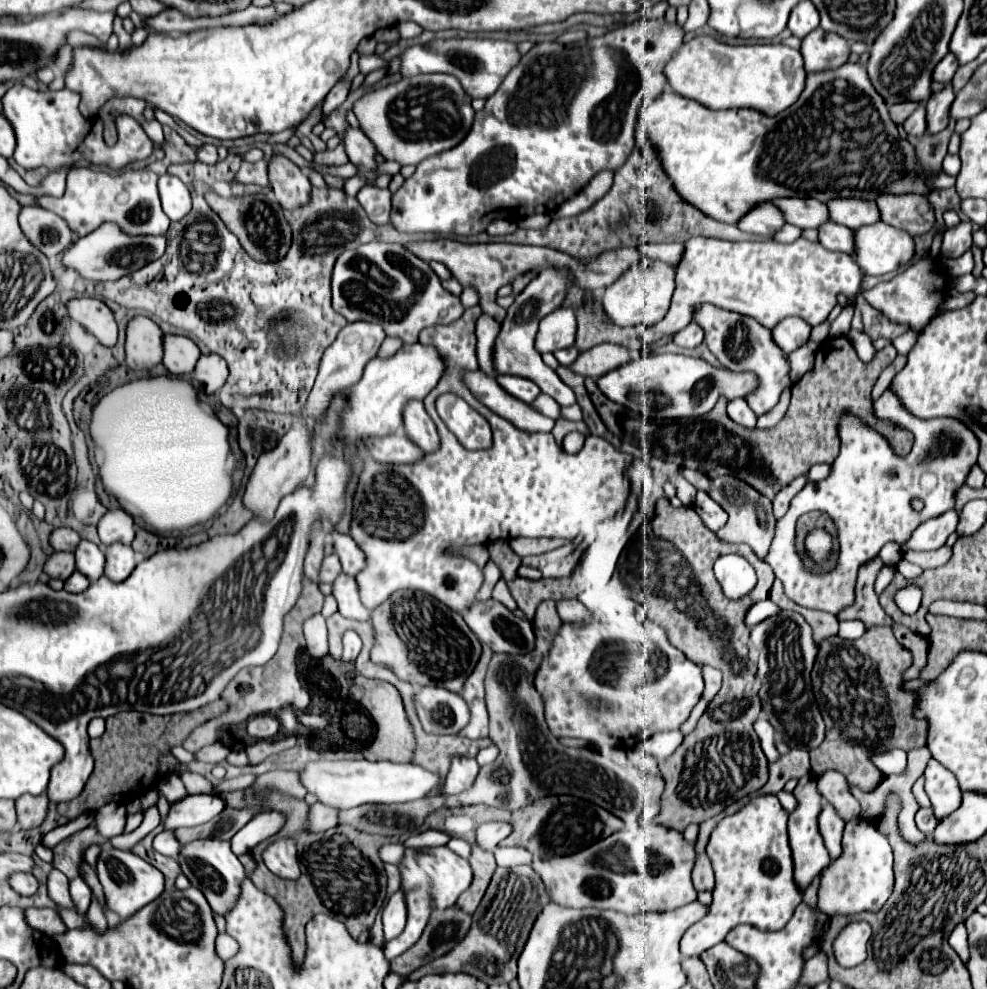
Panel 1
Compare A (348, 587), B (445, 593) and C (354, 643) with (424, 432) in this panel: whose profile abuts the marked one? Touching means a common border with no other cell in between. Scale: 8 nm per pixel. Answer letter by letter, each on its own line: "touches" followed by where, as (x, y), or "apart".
A: apart
B: touches (435, 426)
C: apart

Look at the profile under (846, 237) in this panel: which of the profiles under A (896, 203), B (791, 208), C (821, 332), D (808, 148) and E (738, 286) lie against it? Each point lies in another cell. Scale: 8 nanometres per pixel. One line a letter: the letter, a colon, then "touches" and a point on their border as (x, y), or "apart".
A: apart
B: touches (823, 224)
C: apart
D: apart
E: touches (836, 251)

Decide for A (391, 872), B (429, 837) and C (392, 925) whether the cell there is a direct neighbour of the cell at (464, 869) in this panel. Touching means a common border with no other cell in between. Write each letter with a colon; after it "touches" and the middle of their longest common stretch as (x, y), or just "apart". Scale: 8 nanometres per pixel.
A: touches (400, 876)
B: touches (425, 846)
C: touches (406, 918)

